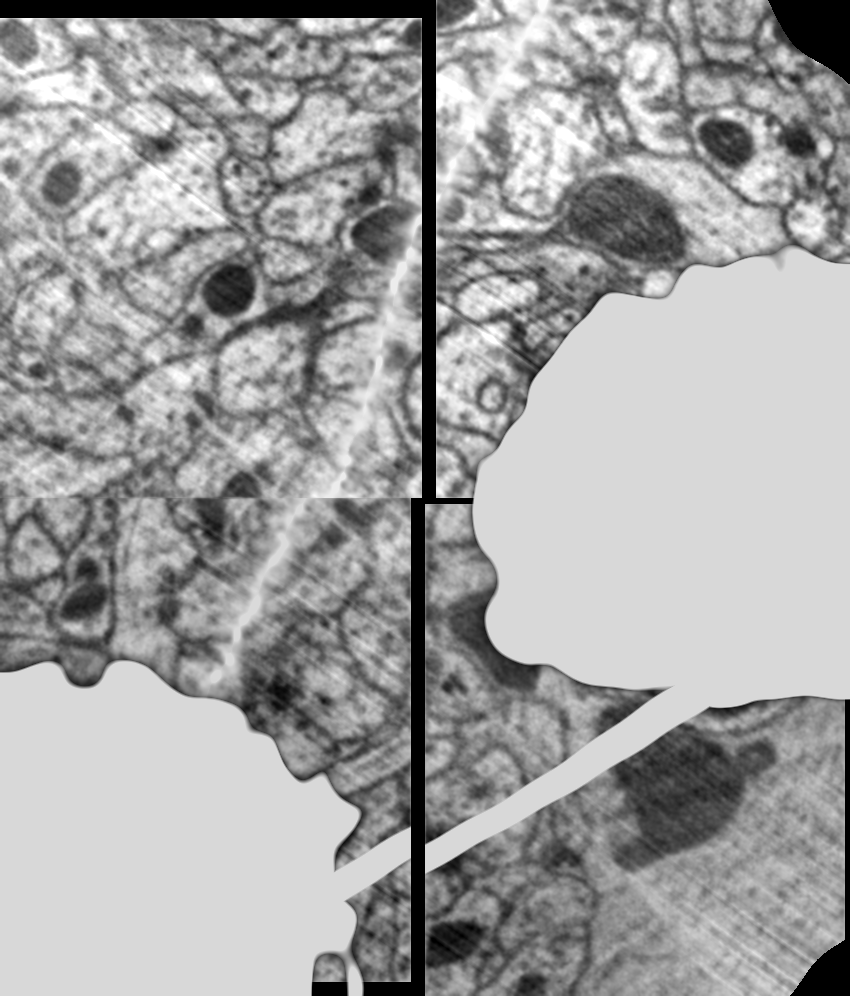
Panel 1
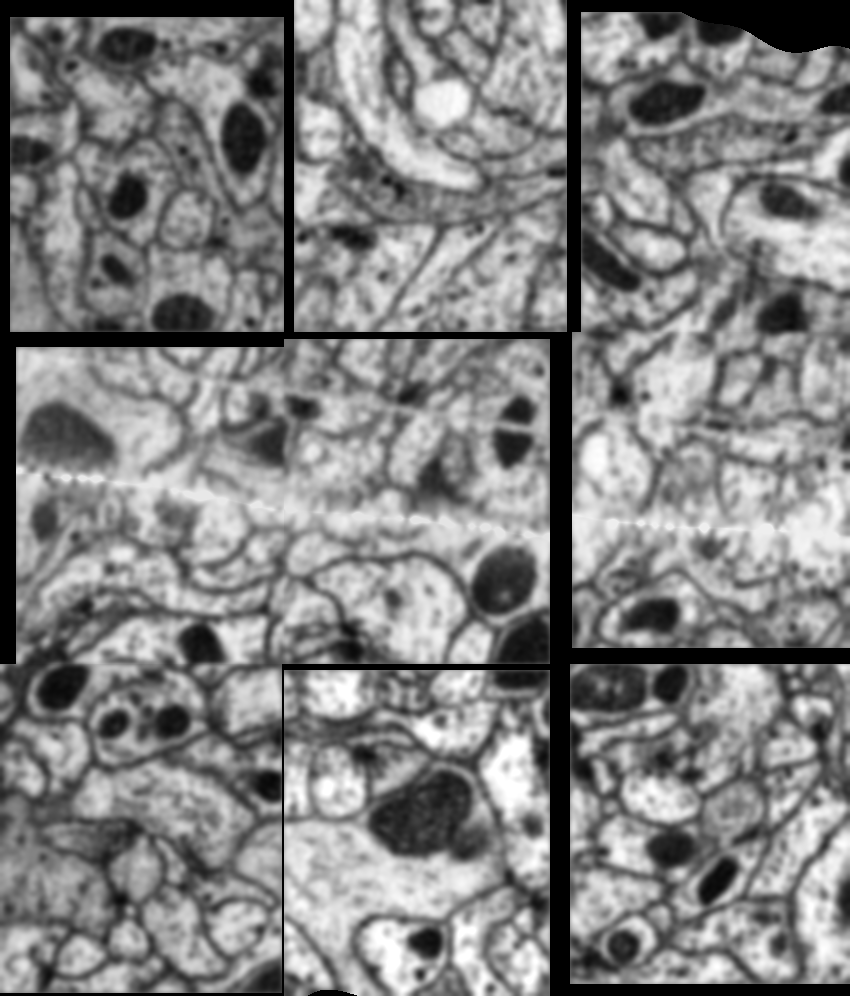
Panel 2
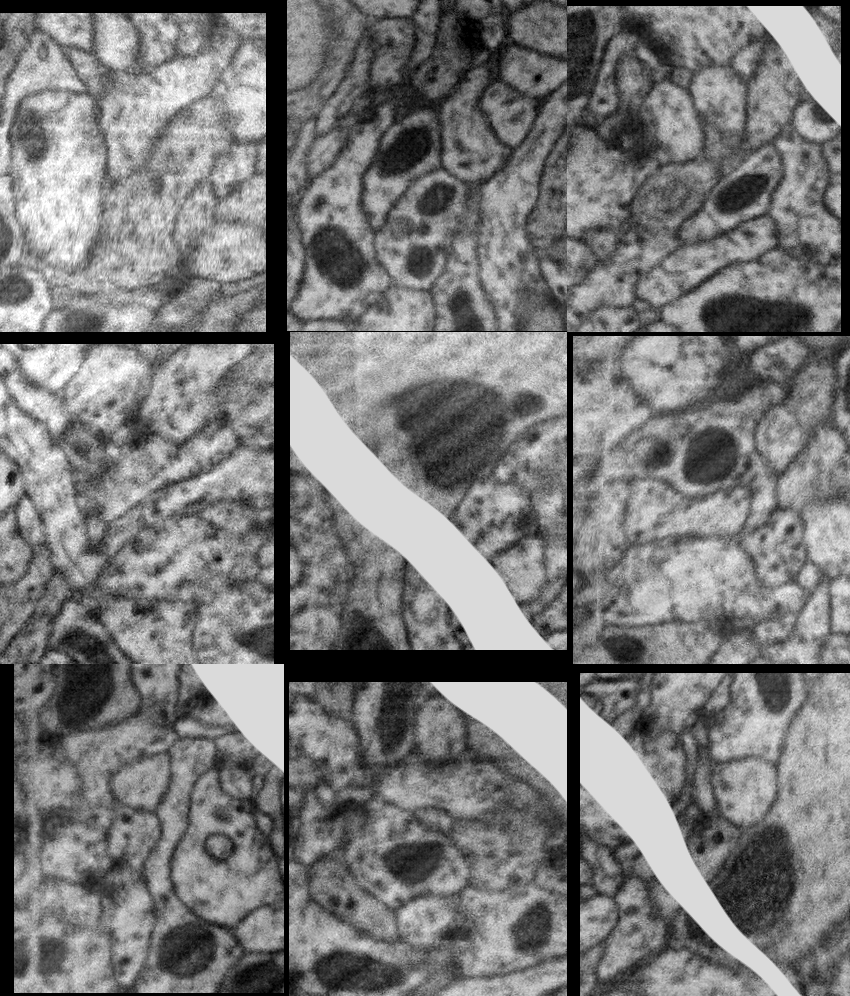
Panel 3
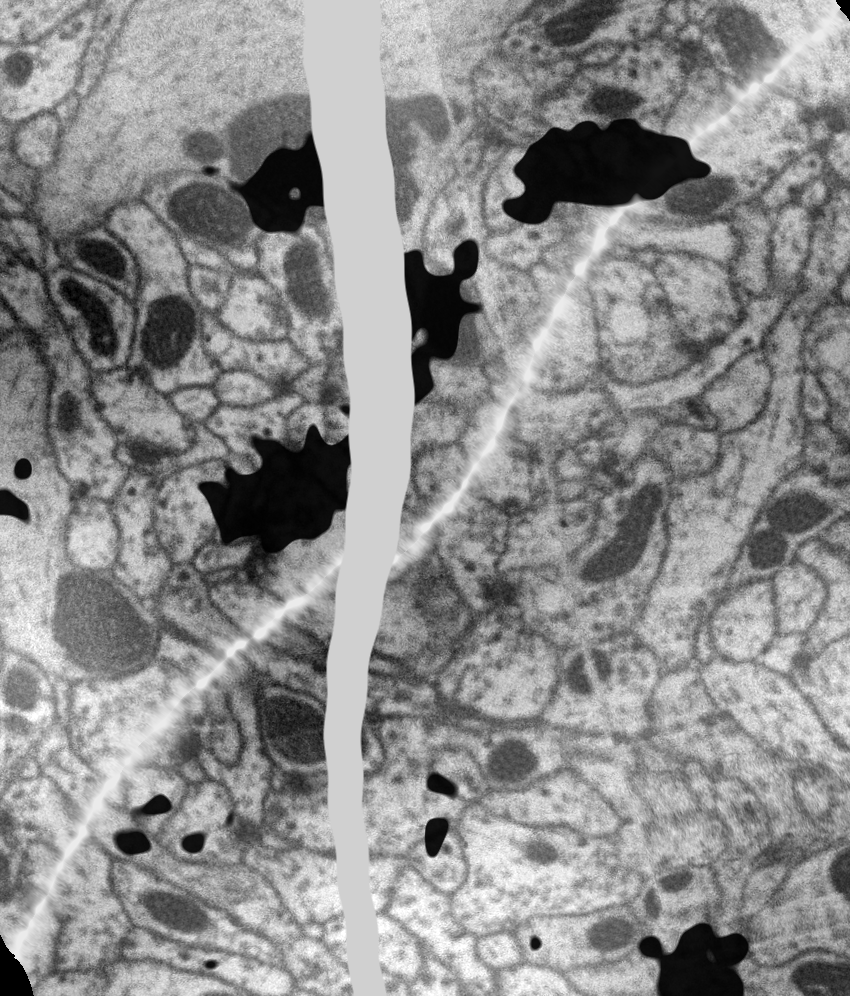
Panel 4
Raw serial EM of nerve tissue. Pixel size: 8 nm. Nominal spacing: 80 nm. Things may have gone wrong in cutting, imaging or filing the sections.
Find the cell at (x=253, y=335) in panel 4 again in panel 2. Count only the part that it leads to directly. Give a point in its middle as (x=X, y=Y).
(x=218, y=531)

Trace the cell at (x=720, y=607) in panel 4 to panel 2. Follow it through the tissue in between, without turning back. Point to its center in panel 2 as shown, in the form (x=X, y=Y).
(x=659, y=249)

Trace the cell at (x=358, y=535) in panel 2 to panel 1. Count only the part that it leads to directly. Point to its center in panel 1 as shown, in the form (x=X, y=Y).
(x=463, y=514)

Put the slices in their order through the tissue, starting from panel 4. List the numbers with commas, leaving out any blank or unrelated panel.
4, 1, 3, 2

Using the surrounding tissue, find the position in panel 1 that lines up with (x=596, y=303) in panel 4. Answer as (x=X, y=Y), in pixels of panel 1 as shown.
(x=366, y=688)

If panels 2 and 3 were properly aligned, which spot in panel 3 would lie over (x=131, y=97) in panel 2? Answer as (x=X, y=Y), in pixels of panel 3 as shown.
(x=317, y=851)

